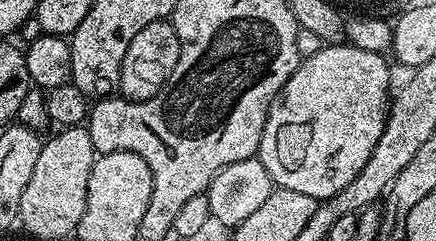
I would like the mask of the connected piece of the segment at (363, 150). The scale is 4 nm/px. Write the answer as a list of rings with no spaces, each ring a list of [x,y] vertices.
[[[326,44],[323,45],[320,52],[316,52],[316,56],[299,61],[296,72],[284,84],[281,94],[270,105],[256,155],[264,164],[264,168],[268,168],[268,176],[274,181],[275,187],[292,192],[304,192],[304,196],[312,196],[316,200],[321,200],[336,196],[336,192],[340,192],[340,188],[344,188],[348,184],[352,184],[352,180],[356,180],[360,168],[364,168],[364,164],[368,164],[368,156],[372,156],[372,152],[376,148],[376,140],[380,140],[380,132],[384,132],[386,112],[392,101],[390,70],[386,67],[386,60],[383,55],[368,52],[364,48],[356,48],[349,44]]]

